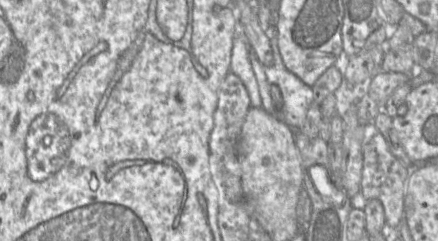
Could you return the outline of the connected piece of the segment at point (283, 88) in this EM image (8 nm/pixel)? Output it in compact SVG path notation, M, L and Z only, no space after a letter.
M270 19L273 27L268 27L266 34L271 43L274 63L272 66L263 66L267 80L271 85L278 85L283 104L279 110L279 117L292 129L299 130L303 125L307 111L313 102L312 87L305 84L298 76L290 72L284 65L278 47L278 20Z

